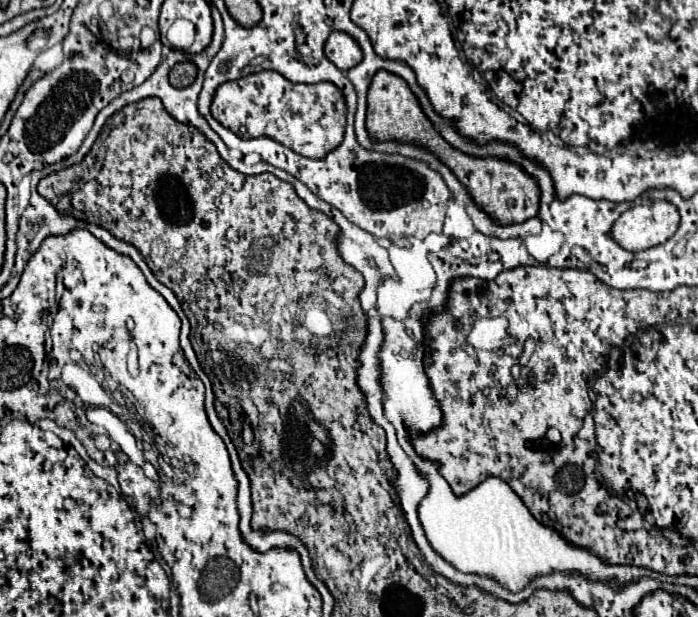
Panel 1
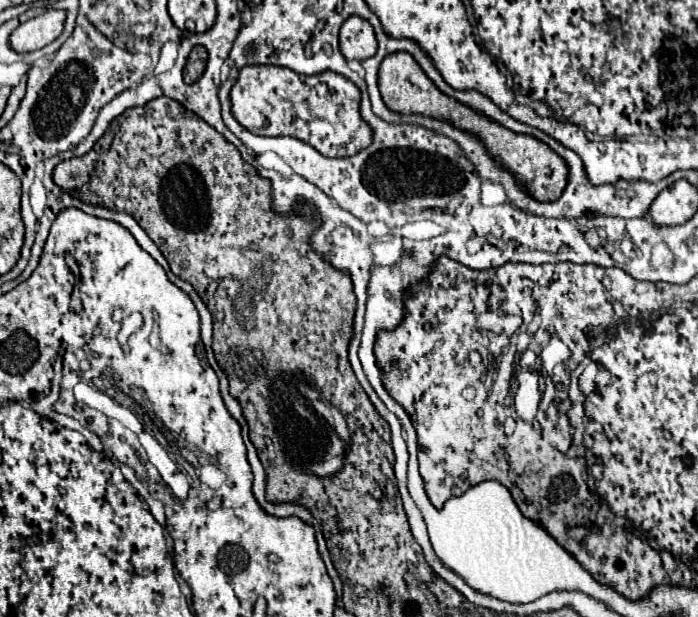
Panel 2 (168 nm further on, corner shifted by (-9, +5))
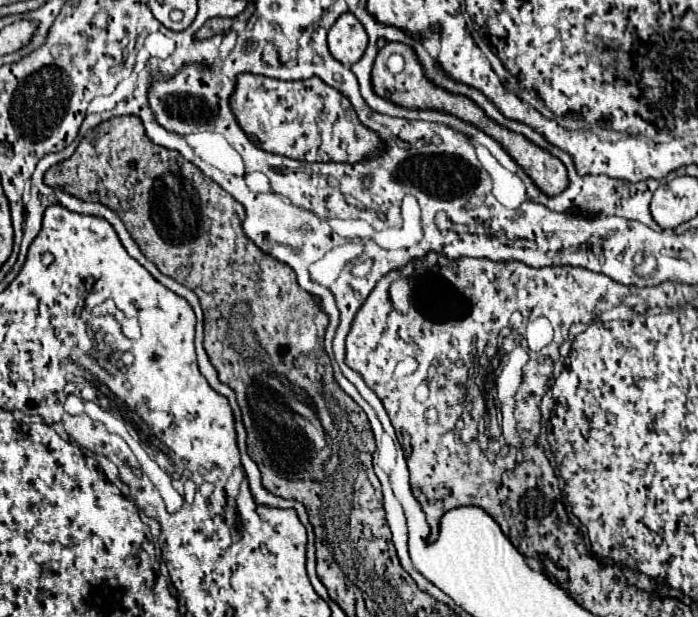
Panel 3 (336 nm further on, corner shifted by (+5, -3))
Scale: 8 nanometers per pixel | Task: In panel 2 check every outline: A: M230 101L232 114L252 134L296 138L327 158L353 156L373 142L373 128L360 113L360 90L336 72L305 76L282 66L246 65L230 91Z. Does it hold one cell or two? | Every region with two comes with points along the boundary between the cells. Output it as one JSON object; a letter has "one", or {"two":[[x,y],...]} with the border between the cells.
{"A":"one"}

